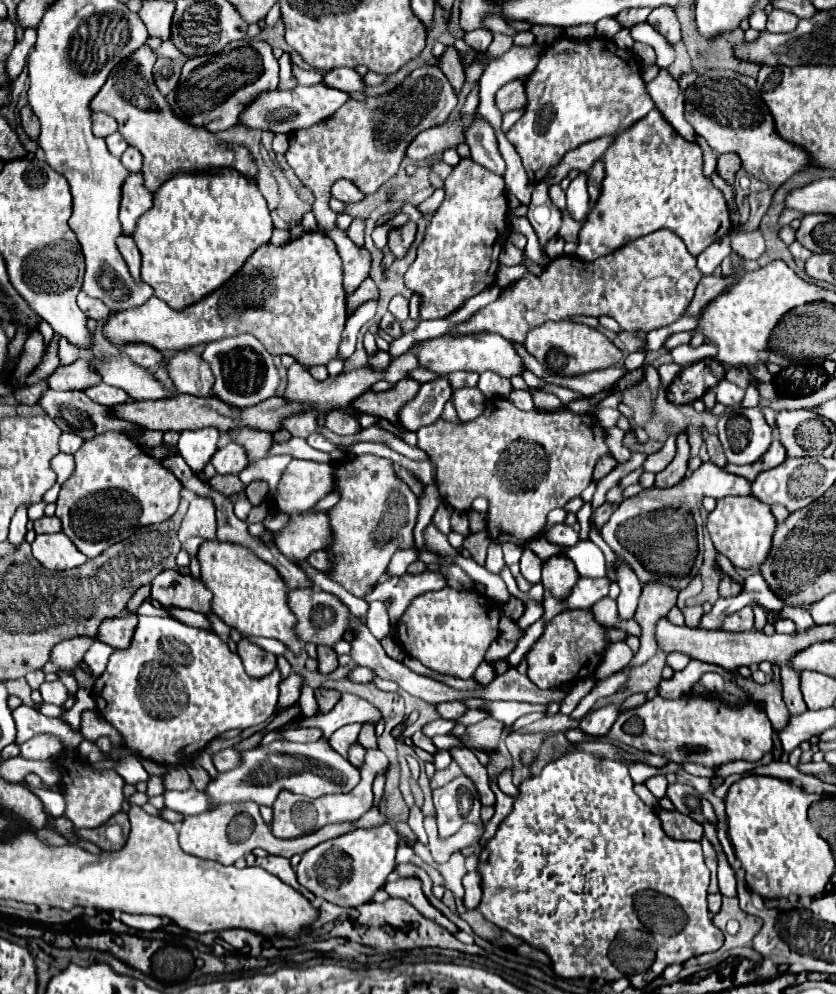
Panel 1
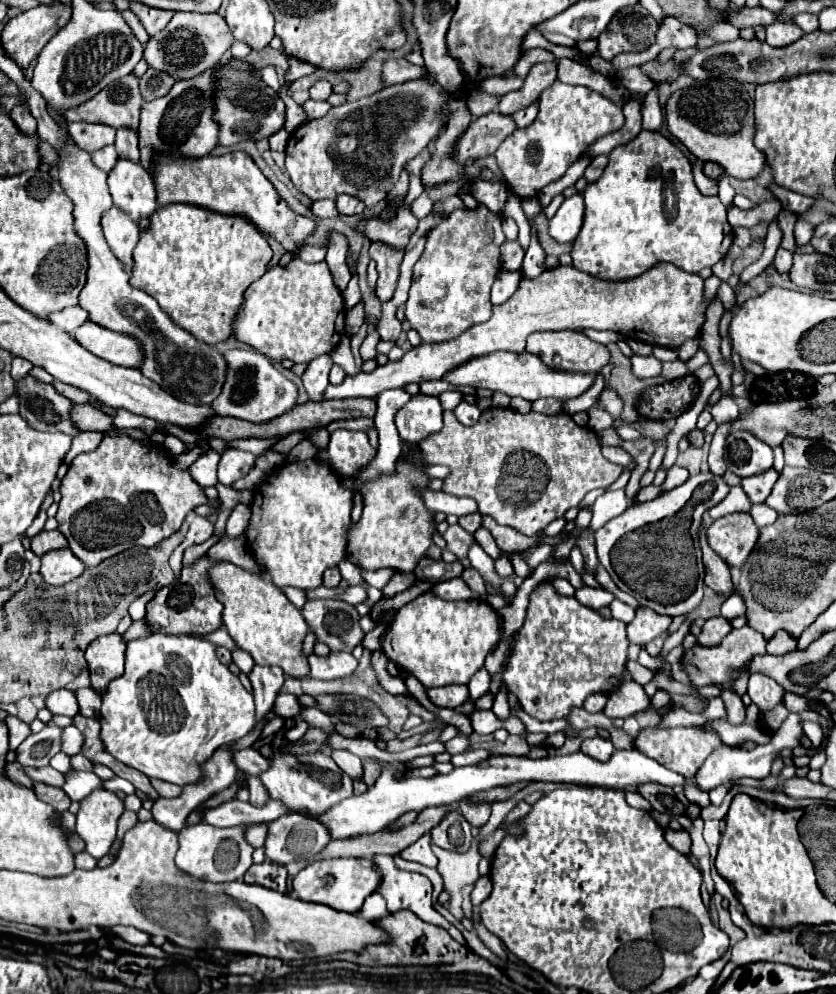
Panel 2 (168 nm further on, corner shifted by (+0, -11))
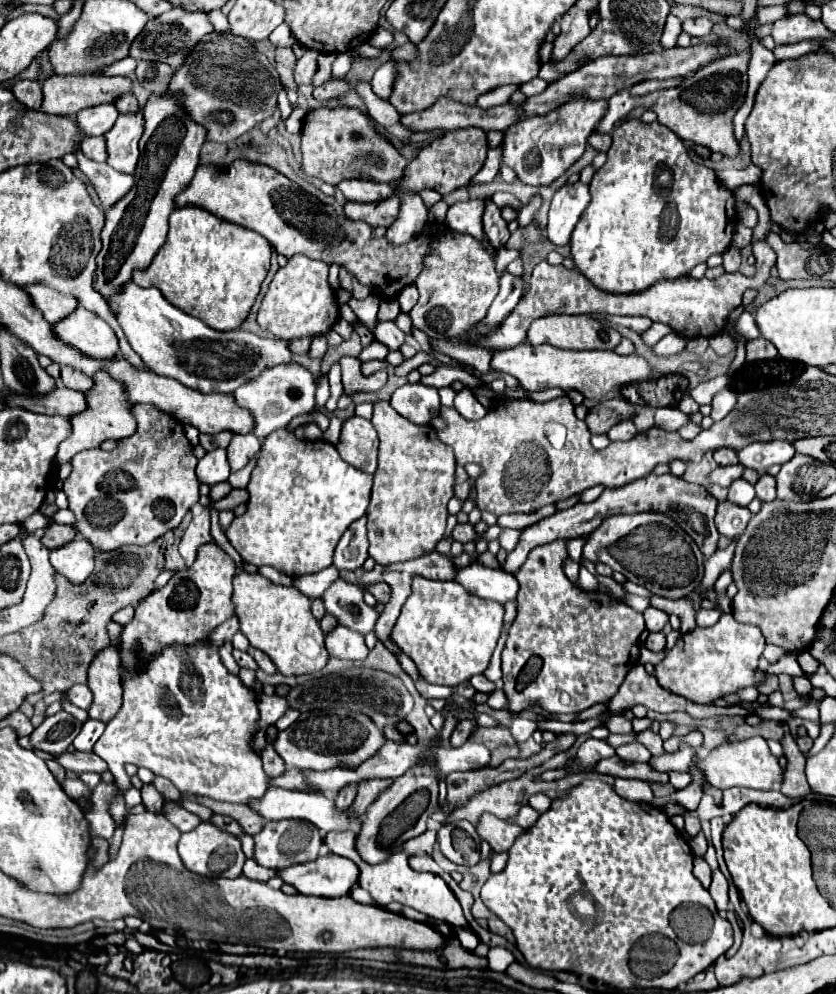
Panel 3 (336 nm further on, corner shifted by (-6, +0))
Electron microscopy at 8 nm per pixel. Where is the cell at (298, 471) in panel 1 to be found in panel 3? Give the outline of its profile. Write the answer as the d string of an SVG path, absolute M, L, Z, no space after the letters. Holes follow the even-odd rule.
M276 429L276 433L270 433L270 437L262 441L258 463L250 475L250 483L246 489L250 493L246 503L248 509L244 515L234 517L234 521L226 529L230 545L246 563L252 563L256 567L270 565L290 577L300 577L332 565L332 555L342 533L352 521L360 519L366 513L372 489L372 475L362 473L342 461L332 443L296 439L292 431Z

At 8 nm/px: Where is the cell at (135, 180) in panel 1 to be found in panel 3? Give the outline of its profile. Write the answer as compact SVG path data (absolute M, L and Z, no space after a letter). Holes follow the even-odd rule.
M142 111L138 113L120 113L118 121L114 123L114 127L110 129L110 133L106 133L106 151L108 151L108 159L106 163L122 173L132 175L140 157L140 149L138 149L138 141L142 137L142 129L144 129L144 121L142 121Z

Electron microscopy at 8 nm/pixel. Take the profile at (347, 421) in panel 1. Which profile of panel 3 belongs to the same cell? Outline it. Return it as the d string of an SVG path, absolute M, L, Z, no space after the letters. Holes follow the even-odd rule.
M354 415L348 421L344 421L340 443L336 445L336 449L340 457L352 467L366 471L366 473L376 471L378 435L376 435L374 425L368 419Z

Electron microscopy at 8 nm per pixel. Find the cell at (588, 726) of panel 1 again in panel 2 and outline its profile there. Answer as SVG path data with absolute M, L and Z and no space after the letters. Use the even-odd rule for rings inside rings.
M594 736L594 738L586 738L582 742L582 748L580 748L584 754L596 758L596 760L608 760L614 752L614 746L610 740L606 738L600 738L600 736Z

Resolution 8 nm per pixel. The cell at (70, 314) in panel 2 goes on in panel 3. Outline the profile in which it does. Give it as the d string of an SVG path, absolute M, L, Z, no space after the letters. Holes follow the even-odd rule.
M34 283L34 285L22 285L22 289L30 295L32 305L40 313L44 313L46 321L50 321L50 323L64 319L78 305L78 299L76 297L70 297L66 293L58 293L56 289L50 289L46 285Z

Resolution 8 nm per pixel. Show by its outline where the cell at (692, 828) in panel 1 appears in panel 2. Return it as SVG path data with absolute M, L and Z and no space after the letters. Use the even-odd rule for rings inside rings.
M664 828L664 838L666 842L676 848L682 854L690 854L690 846L692 846L692 838L686 830L672 830L672 828Z

